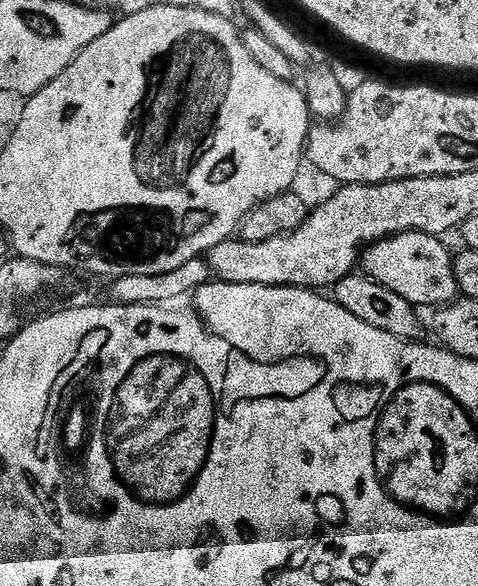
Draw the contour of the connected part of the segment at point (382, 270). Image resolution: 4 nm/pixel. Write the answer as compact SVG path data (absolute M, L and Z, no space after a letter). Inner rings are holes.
M402 232L371 244L361 257L361 272L420 309L438 309L460 295L452 249L440 237L424 232Z

